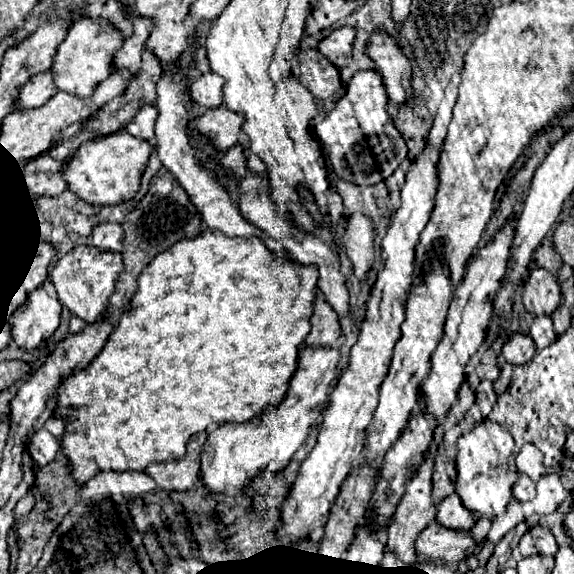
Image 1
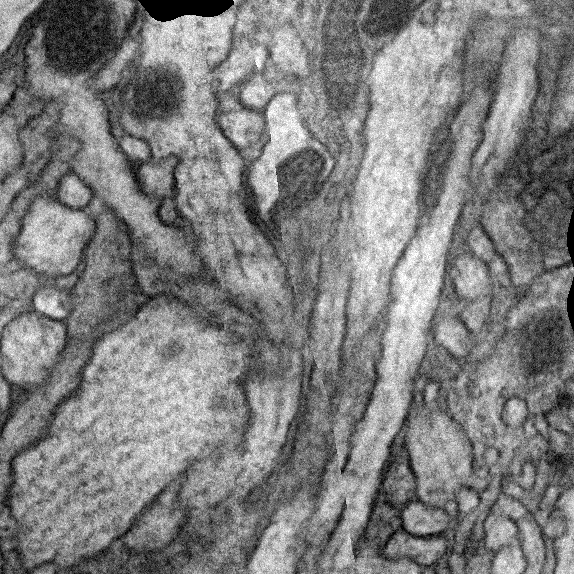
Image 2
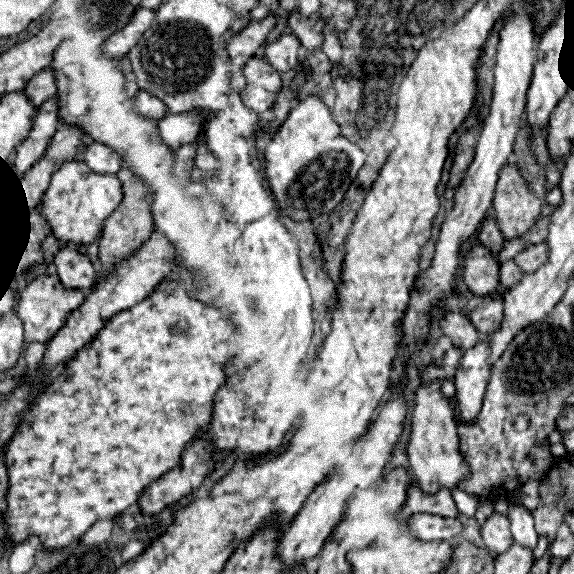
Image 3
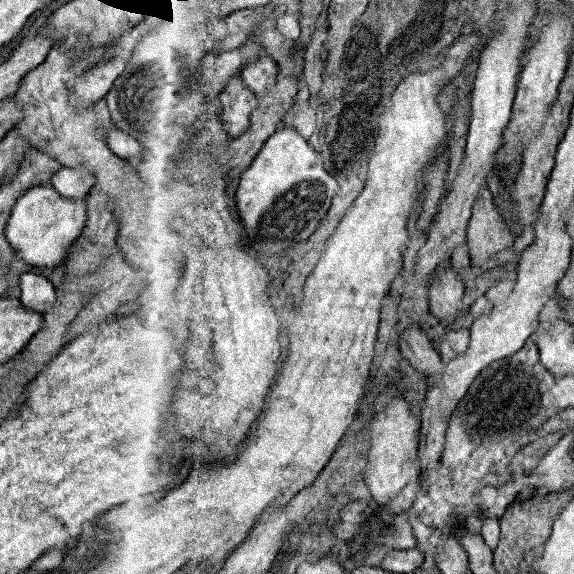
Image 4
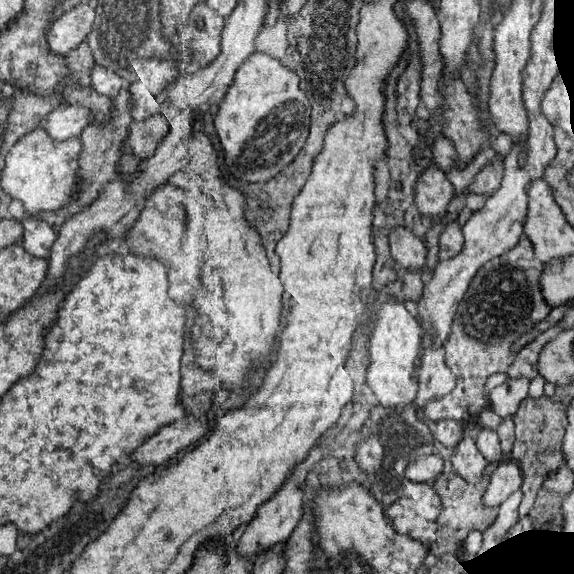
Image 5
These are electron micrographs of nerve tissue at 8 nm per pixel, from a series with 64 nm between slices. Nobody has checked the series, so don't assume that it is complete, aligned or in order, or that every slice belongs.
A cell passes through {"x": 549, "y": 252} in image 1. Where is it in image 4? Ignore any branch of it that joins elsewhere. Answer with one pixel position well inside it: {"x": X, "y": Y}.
{"x": 460, "y": 258}

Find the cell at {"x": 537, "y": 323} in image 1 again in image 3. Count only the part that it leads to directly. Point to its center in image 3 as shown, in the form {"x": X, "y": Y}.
{"x": 486, "y": 318}

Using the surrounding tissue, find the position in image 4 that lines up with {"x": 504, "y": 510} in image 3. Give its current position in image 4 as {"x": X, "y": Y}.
{"x": 465, "y": 545}

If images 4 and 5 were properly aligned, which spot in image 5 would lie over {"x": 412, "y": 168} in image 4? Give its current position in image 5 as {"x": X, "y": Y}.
{"x": 388, "y": 77}

